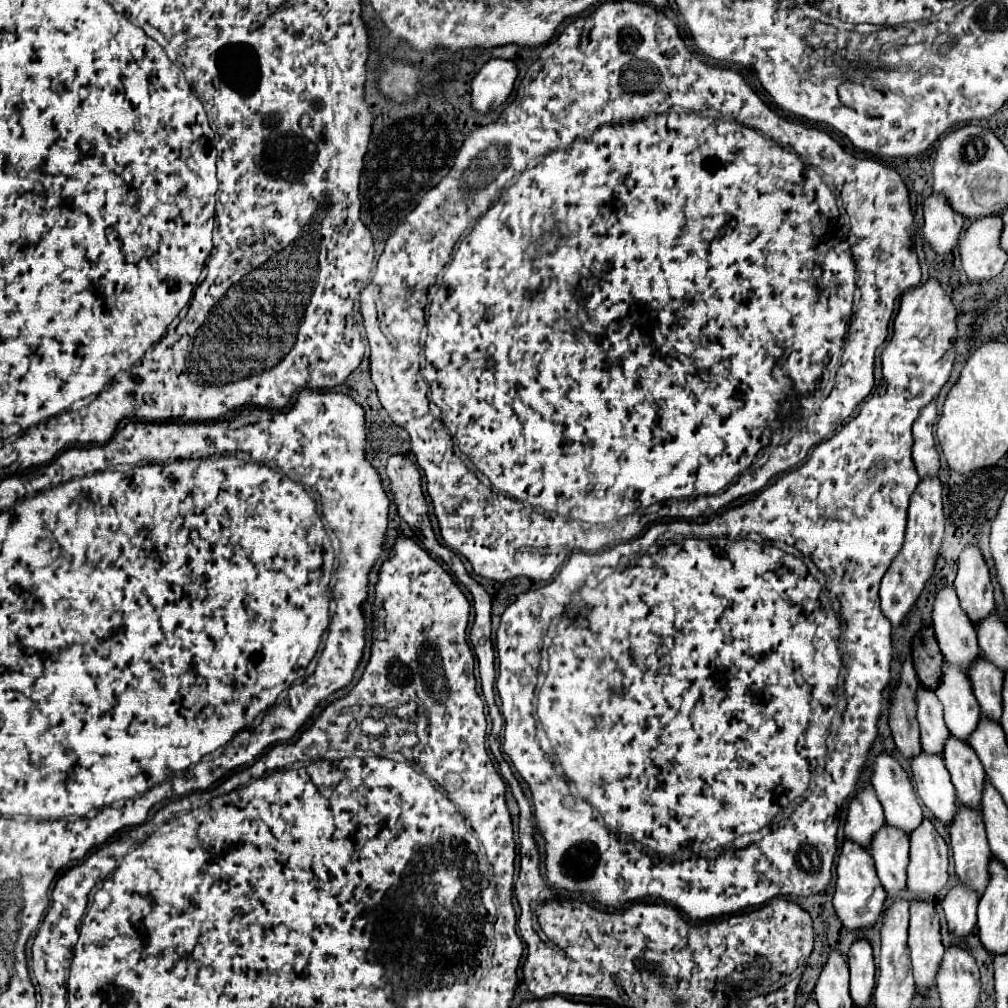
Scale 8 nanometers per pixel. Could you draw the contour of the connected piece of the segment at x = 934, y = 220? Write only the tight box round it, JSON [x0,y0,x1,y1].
[923,196,963,254]

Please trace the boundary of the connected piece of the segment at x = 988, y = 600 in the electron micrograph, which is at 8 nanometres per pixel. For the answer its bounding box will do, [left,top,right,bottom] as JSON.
[955,546,995,628]

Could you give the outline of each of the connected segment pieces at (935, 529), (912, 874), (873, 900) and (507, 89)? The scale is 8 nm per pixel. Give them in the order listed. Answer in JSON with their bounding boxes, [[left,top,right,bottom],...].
[[879,478,945,628],[907,818,947,898],[833,842,887,930],[471,58,517,112]]

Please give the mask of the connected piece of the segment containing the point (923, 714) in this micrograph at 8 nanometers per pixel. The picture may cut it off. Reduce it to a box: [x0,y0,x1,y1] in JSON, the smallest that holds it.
[917,686,951,756]

